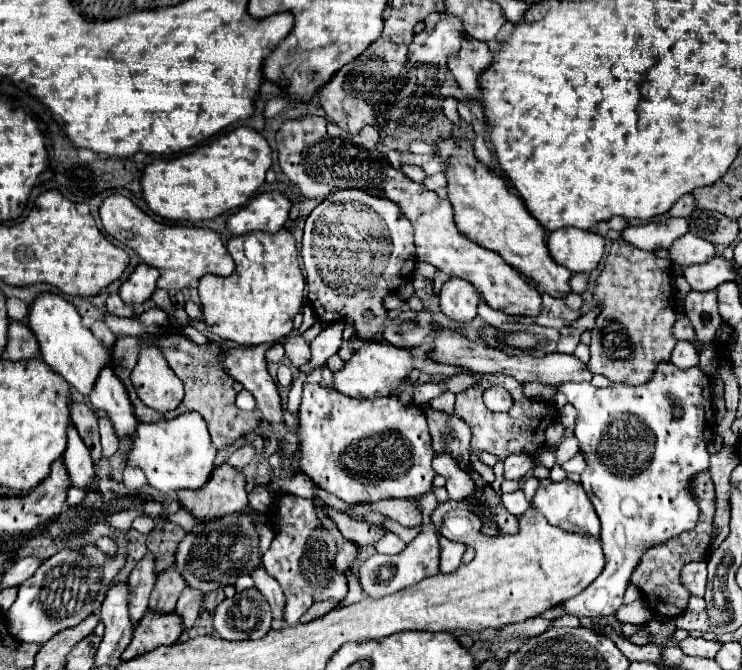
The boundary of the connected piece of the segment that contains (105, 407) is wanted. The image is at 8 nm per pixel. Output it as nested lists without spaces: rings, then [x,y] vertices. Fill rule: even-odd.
[[[110,367],[100,371],[100,377],[98,377],[88,401],[94,407],[100,407],[102,411],[106,411],[118,439],[130,441],[132,435],[136,435],[138,419],[136,419],[132,403],[128,399],[126,387],[120,383],[120,379],[114,375],[114,371]]]

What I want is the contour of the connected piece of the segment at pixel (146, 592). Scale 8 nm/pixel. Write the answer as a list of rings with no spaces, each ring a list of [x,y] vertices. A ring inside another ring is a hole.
[[[146,555],[138,565],[132,569],[128,577],[128,603],[130,603],[130,621],[132,625],[138,625],[138,621],[148,611],[148,597],[154,589],[156,575],[154,575],[154,557]]]

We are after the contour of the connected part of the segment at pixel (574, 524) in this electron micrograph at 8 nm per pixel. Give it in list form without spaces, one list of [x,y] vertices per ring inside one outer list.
[[[570,479],[540,485],[534,495],[534,509],[542,513],[550,525],[582,535],[600,535],[600,521],[584,487]]]

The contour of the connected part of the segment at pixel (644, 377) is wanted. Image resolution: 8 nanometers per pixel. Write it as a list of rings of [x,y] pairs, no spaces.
[[[616,239],[606,259],[606,267],[598,277],[596,297],[604,309],[592,329],[592,357],[588,369],[604,375],[612,383],[648,383],[648,377],[656,371],[656,363],[668,361],[676,345],[676,339],[672,337],[672,325],[676,321],[676,311],[672,307],[672,263],[650,251],[640,251],[624,239]]]

